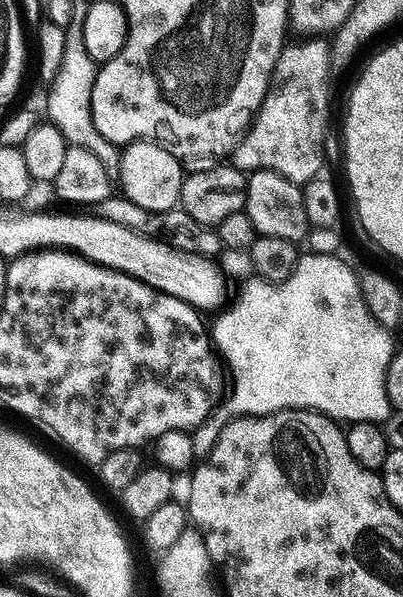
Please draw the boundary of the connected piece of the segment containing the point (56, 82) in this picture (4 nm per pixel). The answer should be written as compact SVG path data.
M74 18L65 33L61 69L48 87L49 97L45 100L45 108L49 111L47 120L48 123L56 126L59 134L63 134L66 144L78 144L91 150L91 154L95 154L95 158L103 162L110 178L117 178L121 170L122 149L116 144L107 142L107 138L103 138L103 134L95 130L95 122L91 114L91 90L95 86L99 64L88 56L81 34L82 24L82 19Z

